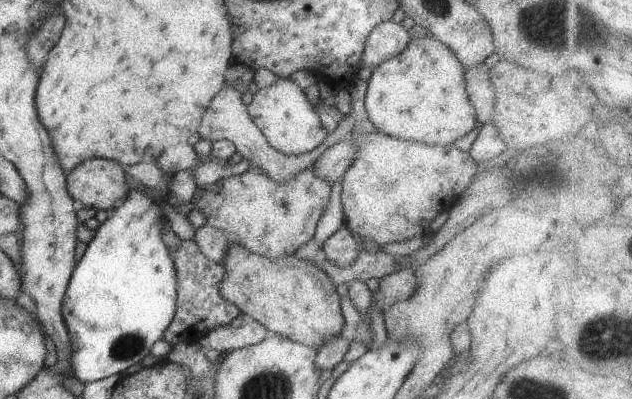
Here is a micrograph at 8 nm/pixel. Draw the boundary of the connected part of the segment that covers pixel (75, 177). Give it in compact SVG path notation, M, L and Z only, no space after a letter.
M107 158L82 161L66 174L66 186L79 206L96 207L98 211L117 207L130 189L124 167Z

